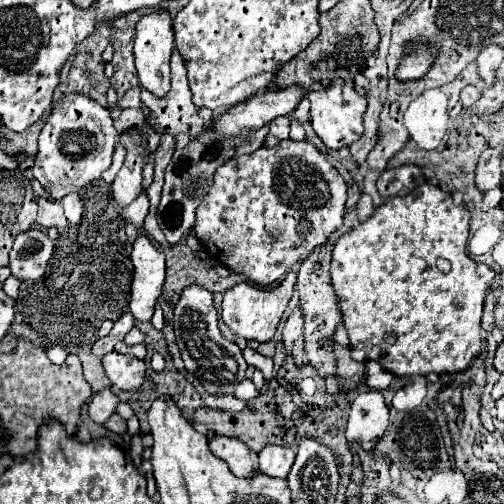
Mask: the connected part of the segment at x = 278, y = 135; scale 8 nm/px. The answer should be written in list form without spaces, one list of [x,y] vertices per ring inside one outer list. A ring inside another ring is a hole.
[[[280,116],[278,120],[270,122],[270,132],[268,132],[268,138],[266,138],[264,146],[274,146],[274,144],[286,140],[288,134],[290,134],[290,118]]]

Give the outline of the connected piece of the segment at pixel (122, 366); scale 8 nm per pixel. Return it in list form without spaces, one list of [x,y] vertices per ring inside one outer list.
[[[110,352],[102,358],[106,376],[110,378],[112,386],[120,390],[136,390],[144,382],[146,366],[142,360],[130,356],[130,354],[118,354]]]

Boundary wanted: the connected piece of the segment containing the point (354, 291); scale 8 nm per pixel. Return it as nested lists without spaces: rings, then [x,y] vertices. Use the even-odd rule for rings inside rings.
[[[424,182],[406,196],[386,198],[366,222],[340,236],[332,250],[332,284],[350,346],[362,348],[366,360],[378,362],[400,378],[468,370],[482,350],[480,318],[486,292],[496,278],[494,268],[478,264],[468,256],[468,230],[470,212],[466,204],[454,204],[450,194]]]

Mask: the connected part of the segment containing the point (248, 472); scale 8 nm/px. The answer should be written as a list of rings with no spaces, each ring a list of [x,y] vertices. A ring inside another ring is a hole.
[[[214,436],[210,438],[210,452],[224,460],[228,468],[236,476],[252,476],[254,464],[250,460],[250,450],[240,438],[230,438],[230,436]]]

